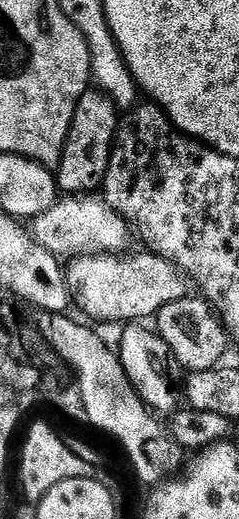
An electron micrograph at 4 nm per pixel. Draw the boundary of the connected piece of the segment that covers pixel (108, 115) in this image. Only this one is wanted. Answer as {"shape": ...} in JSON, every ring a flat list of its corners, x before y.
{"shape":[[90,90,81,95,75,106,69,136,65,139,65,149,61,151,61,163,55,169,57,186,62,193,93,194,104,185,119,131,117,115,117,105,104,92]]}

